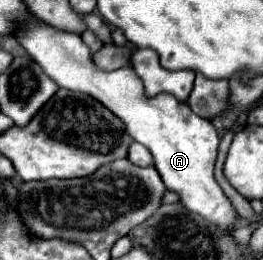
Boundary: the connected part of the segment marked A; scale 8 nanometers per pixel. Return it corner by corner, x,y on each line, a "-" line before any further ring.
30,21
24,27
18,31
16,39
44,69
44,73
64,89
90,93
90,97
102,101
104,107
120,117
132,139
150,149
154,167
160,173
166,189
178,193
180,203
188,213
204,217
206,221
216,225
220,233
232,233
236,229
238,213
214,179
214,163
220,139
216,127
208,119
198,117
186,103
178,101
174,95
146,97
142,79
134,73
132,67
122,67
112,73
98,71
90,59
92,53
88,45
80,39
78,33
60,31
38,21

